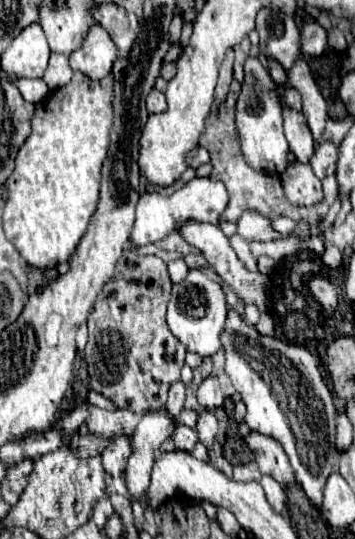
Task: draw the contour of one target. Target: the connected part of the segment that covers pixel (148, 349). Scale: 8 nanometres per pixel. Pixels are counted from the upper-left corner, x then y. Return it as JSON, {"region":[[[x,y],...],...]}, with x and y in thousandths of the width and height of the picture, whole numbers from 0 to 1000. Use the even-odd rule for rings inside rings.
{"region":[[[352,462],[324,492],[324,510],[290,529],[268,570],[245,592],[251,633],[239,644],[239,670],[251,677],[256,722],[313,740],[330,755],[363,759],[375,766],[442,763],[465,755],[470,725],[487,707],[510,703],[510,681],[521,677],[515,636],[470,610],[465,570],[482,540],[482,521],[470,510],[470,492],[437,473],[392,473]]]}

